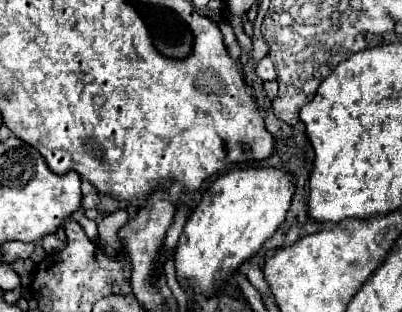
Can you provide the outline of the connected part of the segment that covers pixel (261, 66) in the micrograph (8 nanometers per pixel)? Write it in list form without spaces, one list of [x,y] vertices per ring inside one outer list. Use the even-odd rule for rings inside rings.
[[[265,56],[265,58],[257,64],[257,76],[259,76],[263,82],[277,80],[277,72],[275,72],[275,66],[273,66],[273,62],[271,62],[269,56]]]

